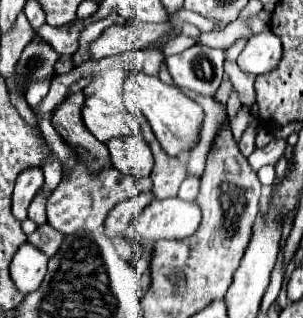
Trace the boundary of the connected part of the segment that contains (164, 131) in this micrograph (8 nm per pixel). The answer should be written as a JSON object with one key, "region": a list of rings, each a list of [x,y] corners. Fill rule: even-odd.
{"region":[[[129,73],[125,81],[125,103],[129,109],[135,107],[145,113],[157,141],[161,143],[167,155],[177,157],[179,153],[191,151],[197,145],[205,113],[195,101],[185,97],[177,87],[165,85],[159,77],[149,77],[145,73]]]}

